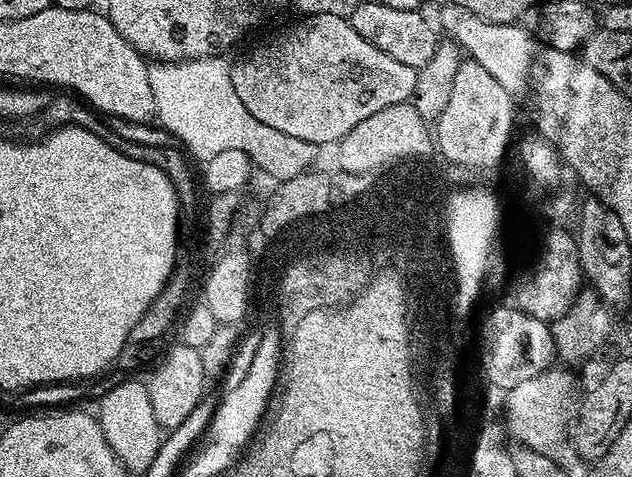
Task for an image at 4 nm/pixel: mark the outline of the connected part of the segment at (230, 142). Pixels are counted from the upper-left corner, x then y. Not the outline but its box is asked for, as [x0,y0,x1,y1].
[149,56,321,184]

